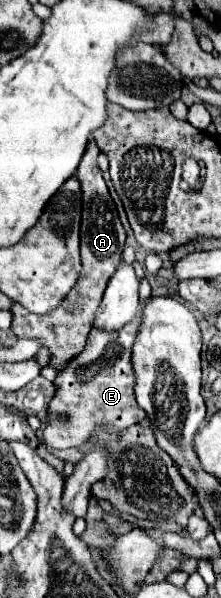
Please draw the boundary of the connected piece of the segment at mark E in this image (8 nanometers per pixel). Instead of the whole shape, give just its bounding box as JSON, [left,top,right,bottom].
[45,316,145,448]

